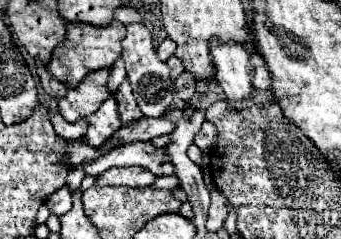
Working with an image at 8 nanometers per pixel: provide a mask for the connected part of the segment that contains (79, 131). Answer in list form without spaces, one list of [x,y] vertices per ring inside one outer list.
[[[51,113],[51,123],[55,127],[55,133],[59,137],[63,137],[63,139],[69,139],[69,141],[83,137],[87,133],[87,129],[89,129],[89,121],[87,119],[81,117],[75,123],[67,123],[59,113]]]

